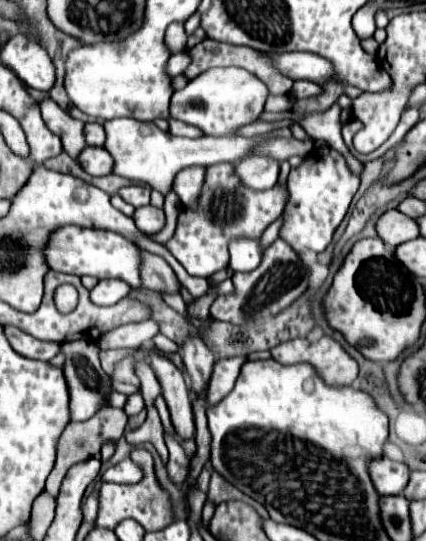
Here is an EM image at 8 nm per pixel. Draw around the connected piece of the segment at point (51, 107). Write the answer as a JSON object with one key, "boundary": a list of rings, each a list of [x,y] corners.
{"boundary":[[[44,98],[40,102],[40,110],[42,110],[42,118],[46,122],[46,126],[58,134],[62,138],[64,144],[64,152],[70,158],[78,158],[78,152],[82,152],[82,148],[86,146],[84,142],[84,122],[72,118],[66,110],[62,110],[52,98]]]}

